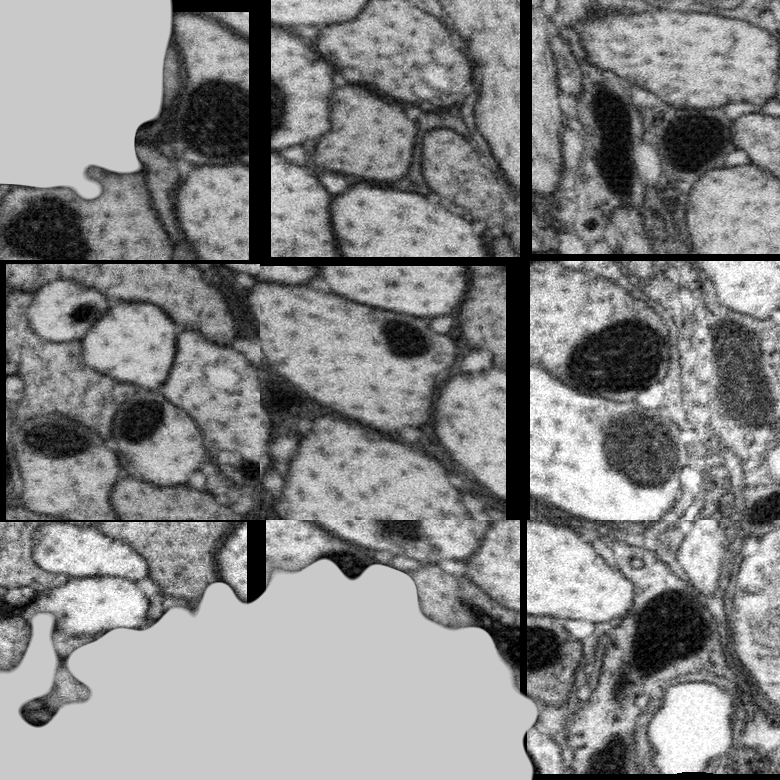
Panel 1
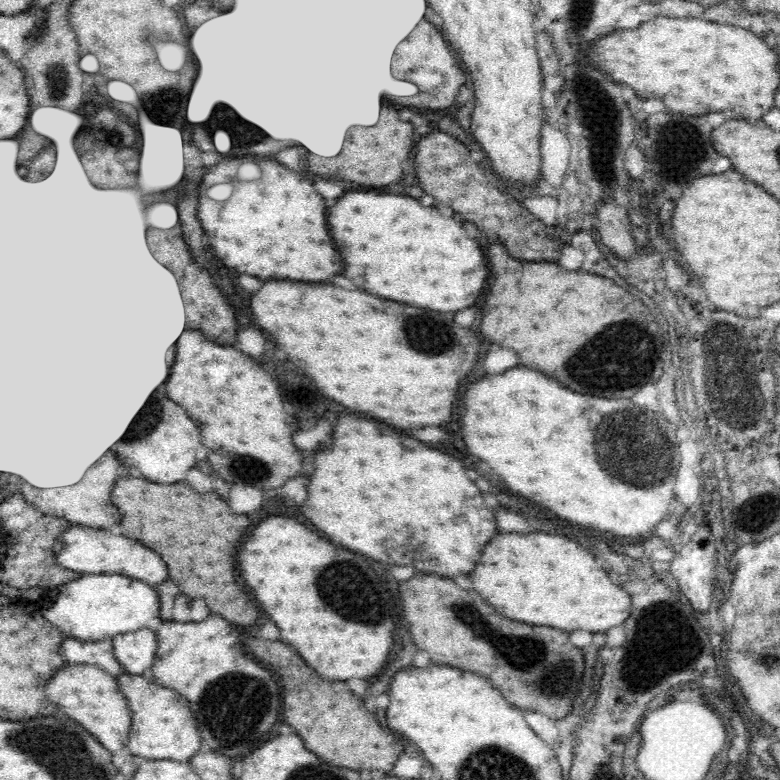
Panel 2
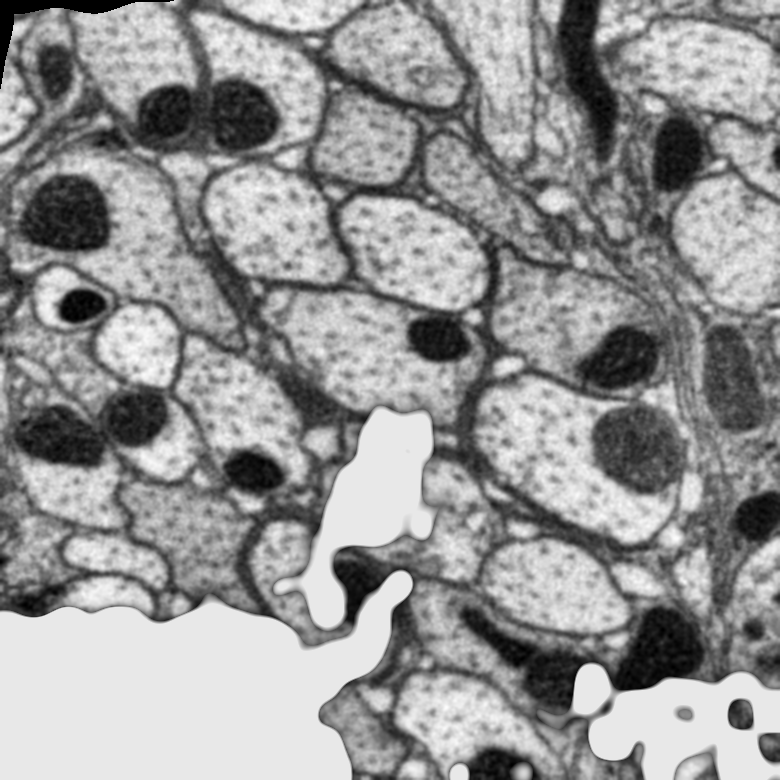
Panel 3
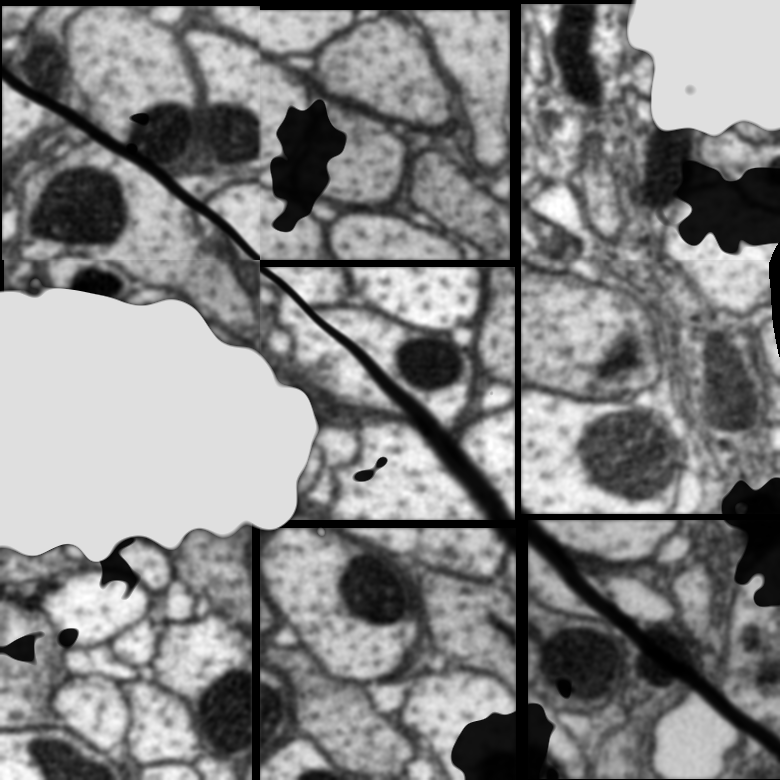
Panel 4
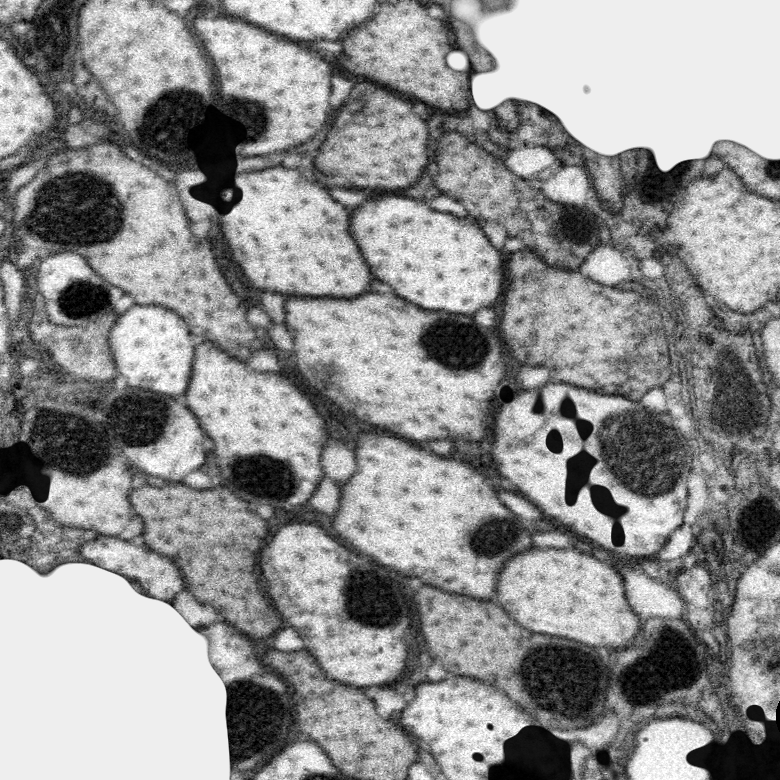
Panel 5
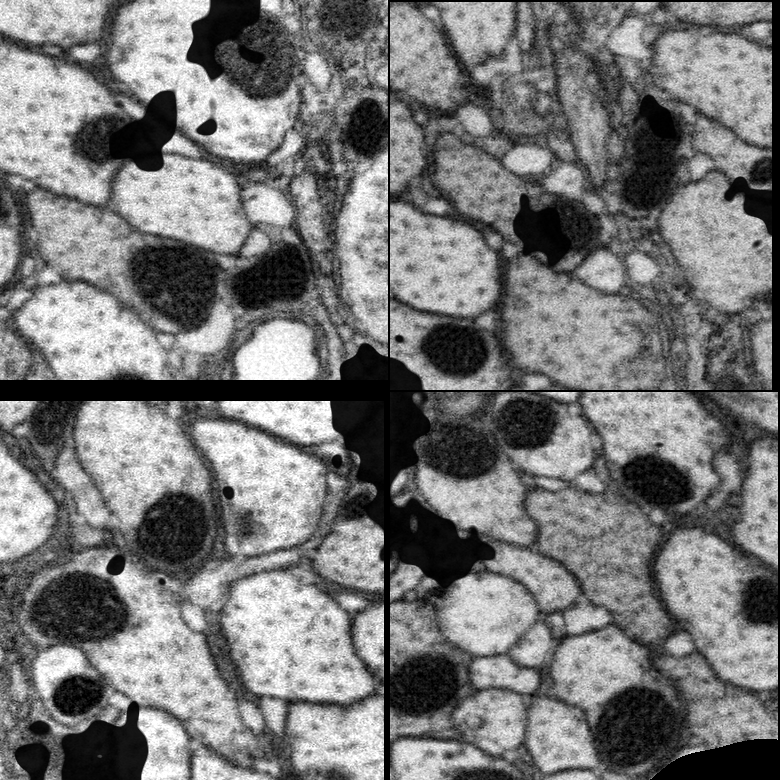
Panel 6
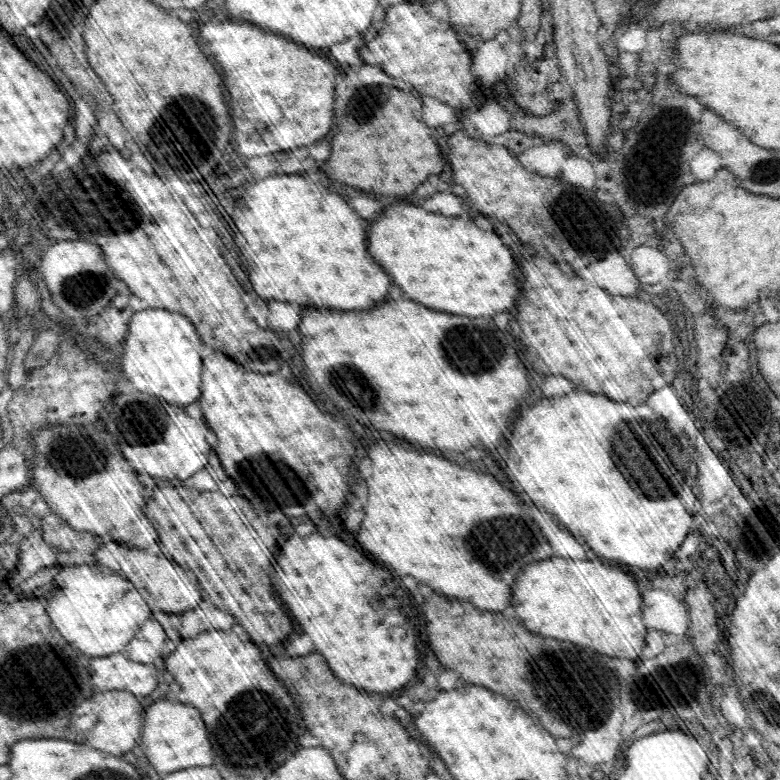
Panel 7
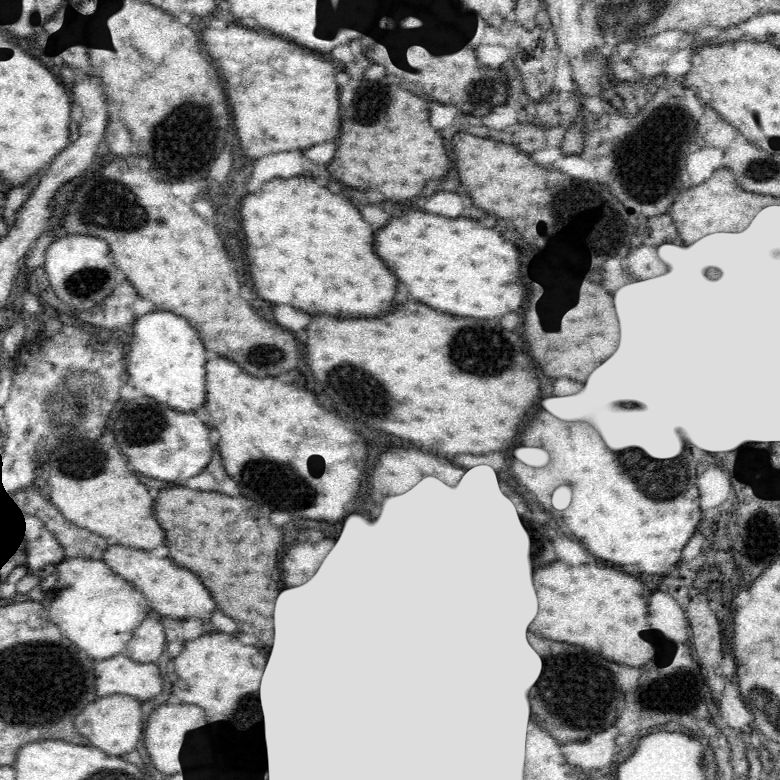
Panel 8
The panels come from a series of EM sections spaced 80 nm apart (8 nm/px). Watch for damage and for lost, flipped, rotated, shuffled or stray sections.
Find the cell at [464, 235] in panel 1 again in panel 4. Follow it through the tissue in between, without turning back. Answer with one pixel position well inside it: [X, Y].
[419, 274]

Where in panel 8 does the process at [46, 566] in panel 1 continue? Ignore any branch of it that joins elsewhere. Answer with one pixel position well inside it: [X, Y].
[174, 592]

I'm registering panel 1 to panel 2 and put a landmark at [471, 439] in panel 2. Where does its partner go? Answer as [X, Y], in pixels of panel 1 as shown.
[457, 445]

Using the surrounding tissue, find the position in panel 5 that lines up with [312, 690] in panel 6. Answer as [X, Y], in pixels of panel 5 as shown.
[319, 290]

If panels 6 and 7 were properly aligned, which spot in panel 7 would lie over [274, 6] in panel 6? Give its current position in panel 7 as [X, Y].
[666, 406]

